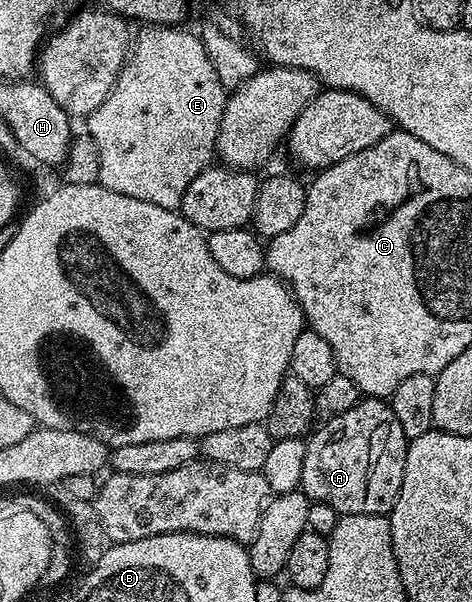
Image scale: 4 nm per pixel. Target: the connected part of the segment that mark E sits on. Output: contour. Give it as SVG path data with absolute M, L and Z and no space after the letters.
M180 25L145 26L141 30L144 32L141 35L139 32L135 36L130 48L128 61L125 63L122 73L114 85L114 89L110 89L106 101L102 101L102 105L98 105L98 109L94 109L94 113L87 116L86 119L86 123L88 123L88 127L86 127L87 134L91 135L98 145L98 153L100 154L100 178L98 180L100 186L110 189L114 193L136 195L138 201L150 201L150 205L162 205L173 209L179 208L182 195L186 193L186 188L189 187L190 181L194 181L194 177L198 177L198 173L202 173L207 167L213 166L214 156L216 155L216 142L220 132L220 122L224 112L224 100L226 98L226 88L222 85L222 81L218 81L218 73L206 53L203 38L197 32L195 35L192 31L183 31L184 29Z

